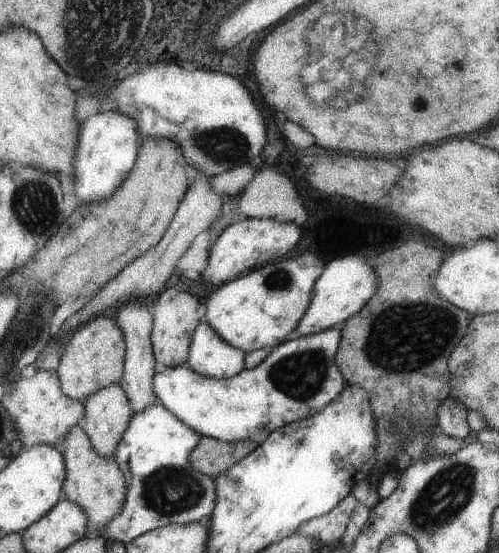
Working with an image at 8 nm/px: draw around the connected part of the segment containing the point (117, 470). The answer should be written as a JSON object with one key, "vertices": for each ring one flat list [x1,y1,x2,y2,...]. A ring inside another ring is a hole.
{"vertices":[[77,424,68,431,62,454,66,463,66,478,62,485,63,497,85,511,87,535,102,536,106,525,124,506,127,486,121,468,115,459,110,460,94,453,90,437,81,424]]}

